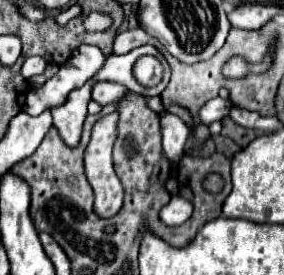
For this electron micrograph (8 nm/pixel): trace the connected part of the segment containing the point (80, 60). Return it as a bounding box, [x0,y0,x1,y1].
[25,46,105,116]

